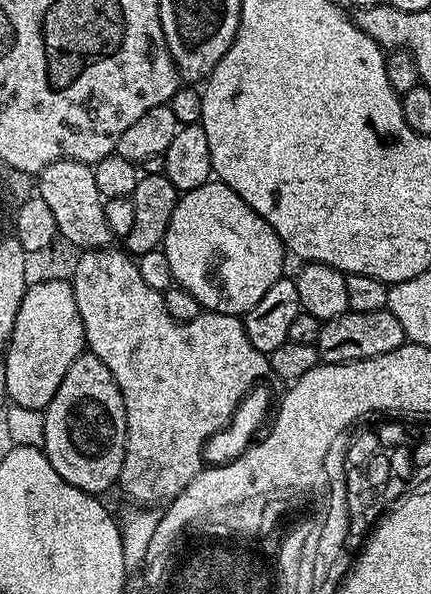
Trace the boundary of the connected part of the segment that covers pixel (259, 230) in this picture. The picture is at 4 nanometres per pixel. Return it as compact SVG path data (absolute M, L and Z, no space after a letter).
M219 179L208 181L189 193L180 193L174 215L170 219L170 227L164 236L162 254L168 260L168 269L177 286L186 290L194 299L198 299L201 310L209 313L225 313L226 315L243 315L249 313L285 276L284 257L286 250L284 244L278 239L274 227L262 219L250 208L234 190Z

